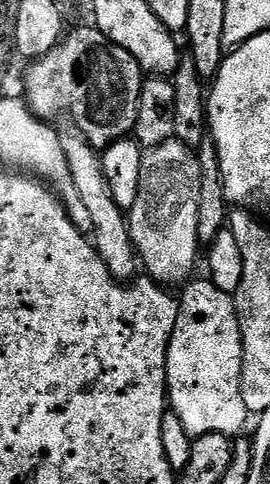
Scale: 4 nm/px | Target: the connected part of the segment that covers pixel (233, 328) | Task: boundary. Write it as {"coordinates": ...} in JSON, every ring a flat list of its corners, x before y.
{"coordinates":[[202,277,202,279,197,279,194,283,186,282,184,284,185,292,179,295,180,307,178,309,178,321,172,324,171,330,173,332,169,335,169,352,163,355,165,361,165,385,167,388,167,403,173,411,177,414,177,419,181,424,179,424,180,430,184,432,186,436,198,437,205,435,209,432,226,432,234,433,245,423,245,415,247,416,247,408,243,397,241,396,241,326,237,320,237,310,233,304,233,295,228,291,219,289,214,283,212,283,208,278]]}

